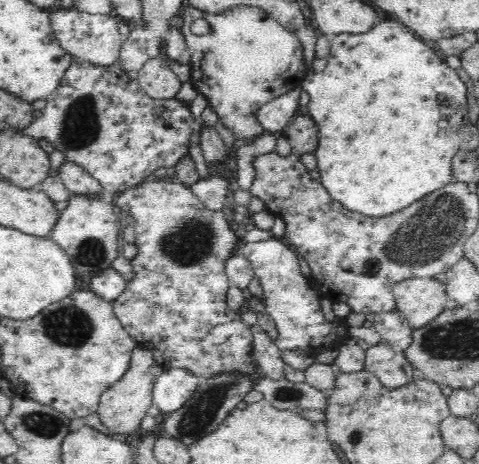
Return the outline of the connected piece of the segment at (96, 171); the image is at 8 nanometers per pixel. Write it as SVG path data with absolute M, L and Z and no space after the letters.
M74 59L71 67L66 71L64 77L62 77L60 85L54 88L45 99L46 105L44 105L44 109L42 109L42 115L38 118L34 118L30 125L21 128L20 133L36 138L36 141L38 142L41 139L46 139L55 149L62 151L68 160L77 163L80 167L84 168L85 172L100 183L103 191L108 195L137 187L147 179L151 178L154 172L160 167L173 167L179 157L188 154L188 145L190 145L192 135L197 133L202 123L202 119L196 119L192 116L190 106L184 106L173 99L160 100L148 97L138 87L138 81L132 80L128 77L127 73L121 68L120 63L110 65L109 67L103 67L88 63L86 60L78 61L77 59Z

